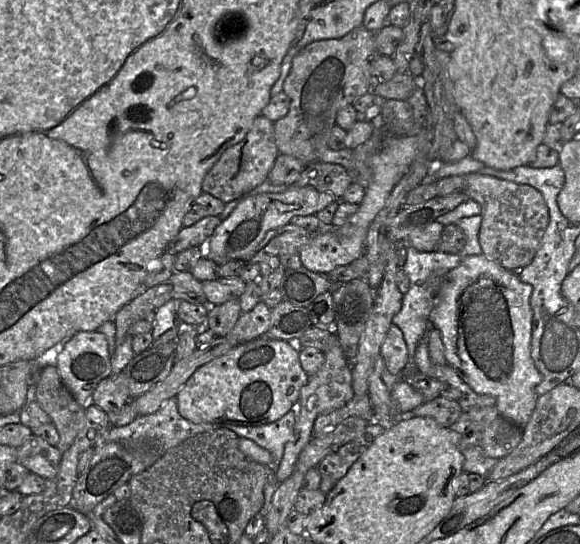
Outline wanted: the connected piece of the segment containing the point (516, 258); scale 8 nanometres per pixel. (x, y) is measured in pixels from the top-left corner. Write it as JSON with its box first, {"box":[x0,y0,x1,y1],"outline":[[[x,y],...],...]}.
{"box":[462,173,549,271],"outline":[[[480,173],[465,175],[462,193],[481,206],[479,243],[482,253],[507,270],[519,271],[529,265],[549,223],[549,211],[542,194],[530,185]]]}

